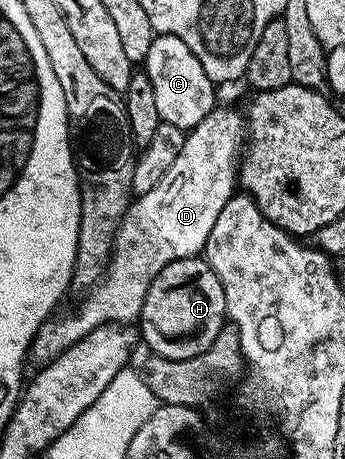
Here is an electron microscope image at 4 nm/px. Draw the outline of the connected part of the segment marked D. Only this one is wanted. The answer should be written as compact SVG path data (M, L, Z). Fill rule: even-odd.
M218 104L212 112L203 116L195 128L186 133L183 148L179 148L179 156L171 163L171 168L163 175L163 180L151 188L151 192L139 194L129 203L129 211L113 237L113 256L109 260L109 269L105 271L101 281L84 295L85 298L74 310L66 314L58 313L51 316L39 328L33 338L32 357L38 358L38 363L52 362L59 357L68 346L73 346L79 340L90 334L95 328L110 324L133 324L141 317L141 309L145 303L147 292L151 288L151 280L167 268L175 260L198 257L207 244L207 236L211 236L211 228L215 220L219 220L219 212L223 212L223 204L231 200L239 186L239 163L243 157L241 141L247 138L247 122L237 110Z

